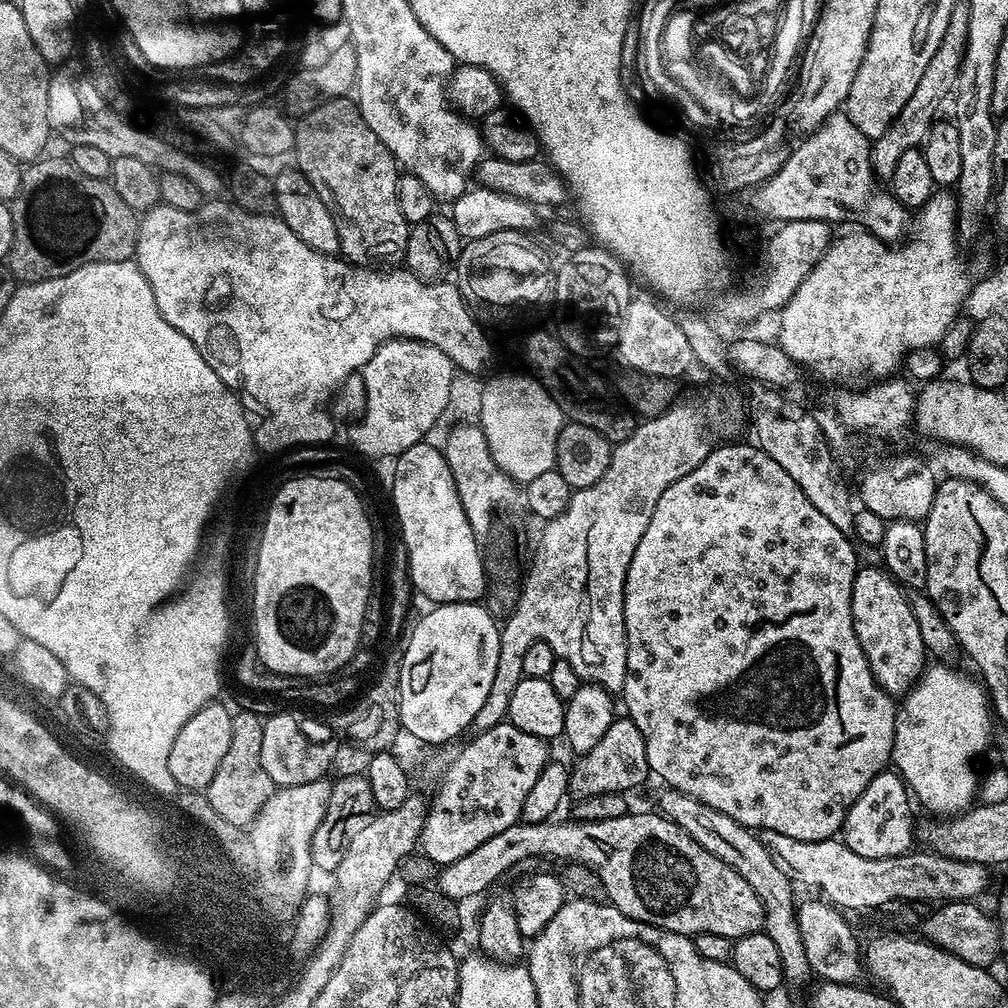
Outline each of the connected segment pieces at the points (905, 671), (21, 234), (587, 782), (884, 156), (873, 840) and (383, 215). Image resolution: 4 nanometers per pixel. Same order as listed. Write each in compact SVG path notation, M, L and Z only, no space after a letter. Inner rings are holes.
M861 567L854 578L854 586L852 587L852 621L854 622L854 634L862 646L862 654L866 656L866 662L870 666L870 670L874 674L874 678L878 682L878 686L883 690L883 692L888 693L888 695L893 698L903 697L904 693L909 692L910 689L912 689L913 684L920 679L922 669L926 664L926 661L924 661L924 656L926 657L926 649L923 644L922 633L918 628L918 622L916 621L912 610L912 601L907 595L905 597L904 595L906 595L905 589L883 567Z
M50 156L29 163L24 168L22 186L18 190L15 200L11 201L10 204L12 217L14 218L14 242L10 246L10 254L8 255L6 265L9 271L12 272L13 278L20 284L33 284L34 282L42 282L50 278L65 276L82 266L93 264L94 262L122 262L123 260L132 260L136 255L136 247L138 246L138 238L140 237L141 217L138 213L130 206L126 206L126 202L122 202L122 197L118 195L118 190L114 190L114 186L108 180L90 178L90 174L82 174L82 170L78 170L78 166L74 166L71 159L64 158L64 160L59 160L56 156Z
M627 718L613 720L610 730L602 734L602 742L598 742L594 750L583 753L577 760L580 761L571 765L568 778L568 796L576 800L610 792L628 794L631 788L638 787L650 776L642 730L638 730L638 726L634 726L634 722Z
M957 6L950 14L950 22L946 26L946 34L942 34L942 42L938 50L934 50L934 58L930 58L930 66L926 66L926 74L922 74L914 94L910 94L910 102L902 108L902 114L898 116L879 138L871 141L872 145L872 171L877 177L890 178L894 174L894 166L898 166L898 158L906 154L906 150L920 148L927 138L932 125L937 123L936 111L940 108L940 100L953 95L956 87L956 79L960 73L960 67L964 61L964 47L968 37L968 9Z
M885 770L877 774L858 794L858 802L850 806L844 819L842 839L854 854L862 854L862 858L890 858L902 856L913 851L914 824L912 828L913 801L910 799L908 785L895 770Z
M341 98L339 100L328 100L325 102L325 104L319 104L318 107L313 110L310 113L307 113L303 117L304 121L299 121L299 123L296 124L296 146L294 149L294 157L296 156L295 163L298 165L300 171L304 172L306 174L306 178L310 178L310 182L314 186L314 190L318 190L318 194L322 198L322 202L326 202L326 206L330 210L330 214L334 218L334 226L338 226L338 238L340 239L340 252L342 253L343 259L349 261L349 262L355 262L361 266L367 265L369 262L376 262L372 260L381 260L382 263L381 265L384 266L392 266L395 265L397 262L403 261L405 259L405 248L407 246L407 240L408 240L408 234L409 234L409 229L410 225L408 222L408 219L404 217L402 214L402 210L398 206L398 194L396 193L396 182L398 179L398 165L396 163L396 159L390 154L390 150L386 150L386 146L382 146L382 142L378 138L378 134L374 134L374 130L370 130L370 126L366 126L366 122L362 118L362 114L360 113L359 107L351 99L348 98Z

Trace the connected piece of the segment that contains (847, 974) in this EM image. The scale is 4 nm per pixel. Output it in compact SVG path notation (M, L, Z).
M823 898L808 900L796 910L798 930L802 930L802 946L806 946L806 958L810 958L813 973L821 981L830 980L839 984L857 983L862 976L862 944L856 941L852 928L841 909Z

